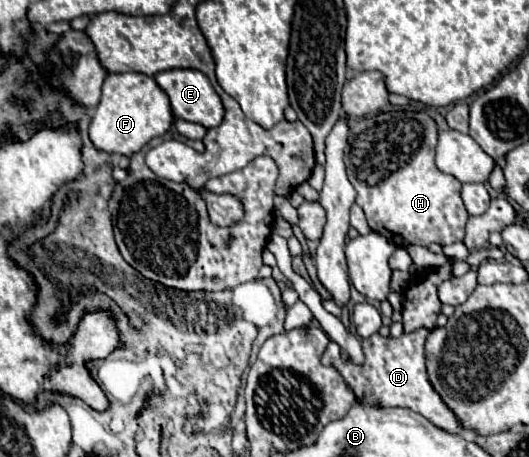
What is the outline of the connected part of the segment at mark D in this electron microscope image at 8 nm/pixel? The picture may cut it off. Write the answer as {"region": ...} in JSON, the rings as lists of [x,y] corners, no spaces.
{"region":[[[418,328],[414,332],[402,334],[400,338],[382,336],[376,332],[362,342],[364,356],[366,356],[362,364],[354,364],[352,360],[342,360],[338,344],[330,342],[322,354],[322,362],[324,366],[332,366],[342,374],[344,382],[352,388],[358,402],[368,406],[370,404],[380,406],[380,408],[408,408],[428,418],[434,426],[450,434],[460,434],[466,428],[460,426],[460,420],[456,418],[456,414],[452,414],[452,410],[444,406],[444,400],[440,398],[440,394],[432,390],[432,382],[428,382],[426,360],[424,360],[424,342],[428,334],[430,334],[428,328]]]}

